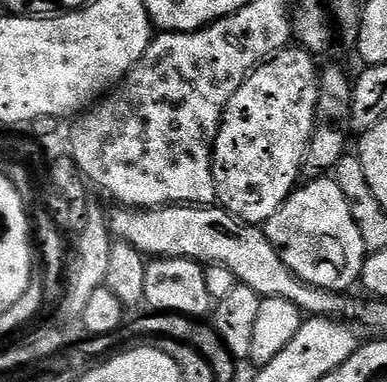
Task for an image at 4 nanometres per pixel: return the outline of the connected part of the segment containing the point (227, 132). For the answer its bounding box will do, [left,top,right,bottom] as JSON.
[213,48,320,224]

